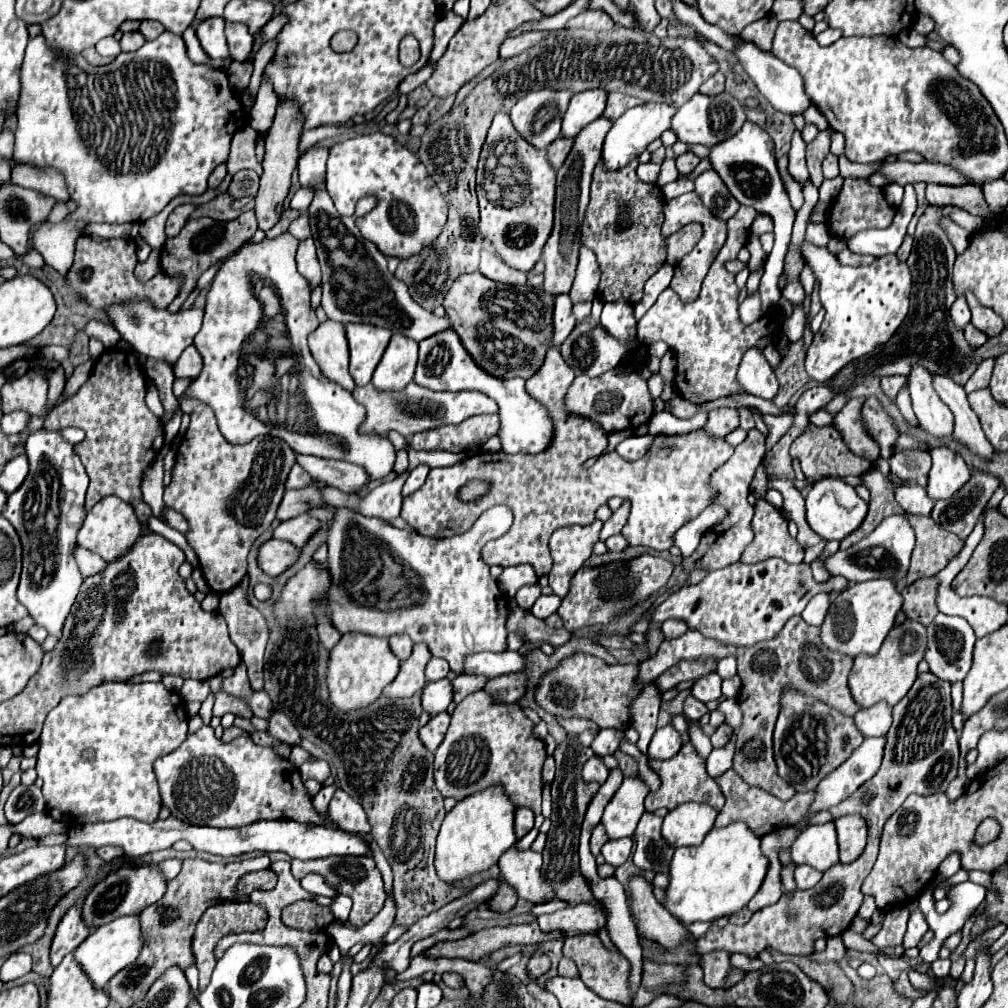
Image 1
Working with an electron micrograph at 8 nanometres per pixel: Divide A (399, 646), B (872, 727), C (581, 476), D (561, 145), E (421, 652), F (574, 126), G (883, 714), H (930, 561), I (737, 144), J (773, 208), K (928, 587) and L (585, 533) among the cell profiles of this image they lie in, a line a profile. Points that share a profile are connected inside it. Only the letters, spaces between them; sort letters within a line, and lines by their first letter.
A
B G
C
D
E
F
H
I J
K
L

